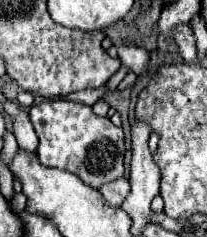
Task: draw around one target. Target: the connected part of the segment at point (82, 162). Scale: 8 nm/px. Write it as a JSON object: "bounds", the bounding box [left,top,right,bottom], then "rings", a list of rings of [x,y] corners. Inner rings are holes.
{"bounds":[29,98,123,188],"rings":[[[53,98],[35,104],[29,110],[29,116],[39,136],[41,164],[67,170],[79,176],[91,188],[101,188],[103,184],[123,176],[123,130],[115,126],[107,116],[103,118],[93,114],[91,106],[83,102],[71,102],[63,98]]]}

